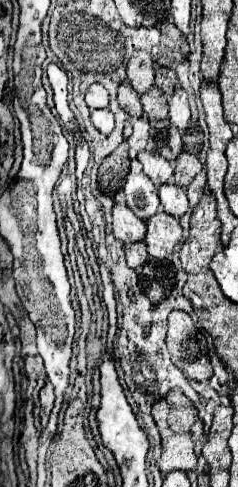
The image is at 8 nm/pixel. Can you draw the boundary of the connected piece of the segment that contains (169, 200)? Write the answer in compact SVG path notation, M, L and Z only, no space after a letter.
M167 182L165 186L159 186L159 200L161 200L163 210L175 218L183 216L189 208L185 188L177 186L175 182Z

